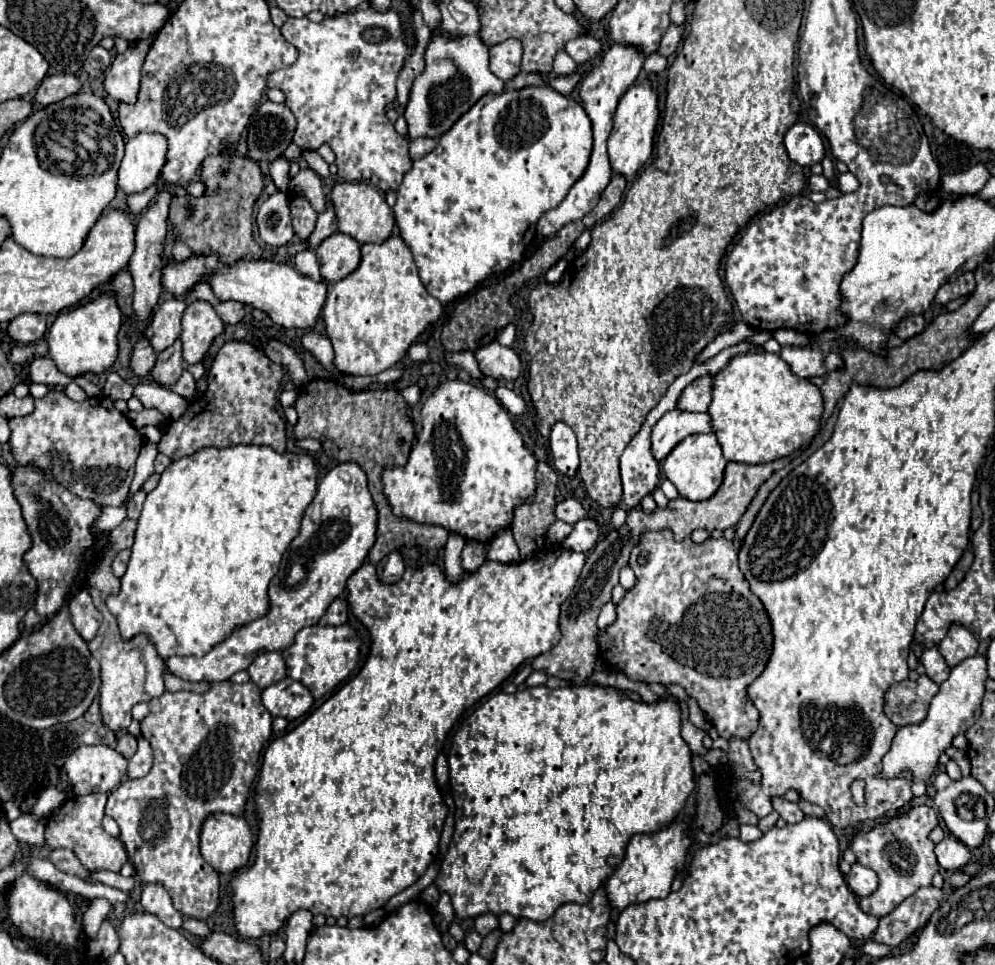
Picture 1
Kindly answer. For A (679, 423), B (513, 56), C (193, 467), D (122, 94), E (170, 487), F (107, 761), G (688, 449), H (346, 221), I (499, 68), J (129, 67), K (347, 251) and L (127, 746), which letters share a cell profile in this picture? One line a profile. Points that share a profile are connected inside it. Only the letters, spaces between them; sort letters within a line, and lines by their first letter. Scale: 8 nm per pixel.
A
B I
C E
D J
F
G
H
K
L

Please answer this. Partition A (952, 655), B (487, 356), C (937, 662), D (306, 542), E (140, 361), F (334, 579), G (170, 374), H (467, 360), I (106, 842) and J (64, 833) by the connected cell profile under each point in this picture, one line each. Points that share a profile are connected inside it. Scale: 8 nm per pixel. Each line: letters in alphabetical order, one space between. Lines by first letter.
A
B
C
D F
E
G
H
I J

